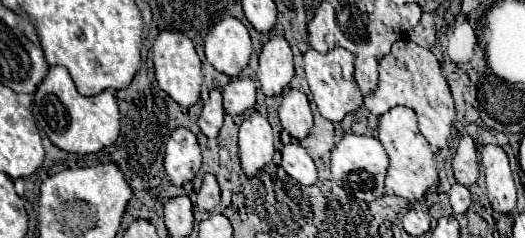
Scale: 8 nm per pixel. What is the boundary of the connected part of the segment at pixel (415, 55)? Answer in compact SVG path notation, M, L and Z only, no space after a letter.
M396 41L392 45L392 51L380 61L378 73L378 85L372 93L364 97L364 107L374 115L384 115L396 105L412 107L418 115L418 127L426 141L436 149L446 147L452 133L452 121L456 119L456 111L450 87L442 75L442 67L434 53L412 41Z

